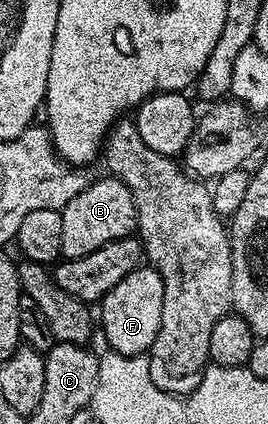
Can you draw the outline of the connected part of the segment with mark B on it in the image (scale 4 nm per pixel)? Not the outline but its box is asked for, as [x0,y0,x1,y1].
[60,175,137,259]

